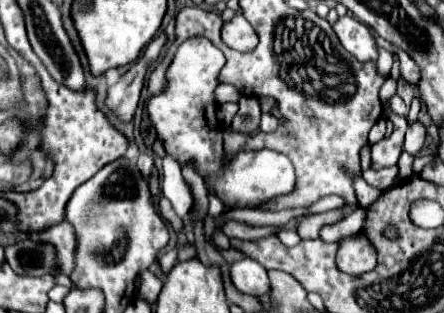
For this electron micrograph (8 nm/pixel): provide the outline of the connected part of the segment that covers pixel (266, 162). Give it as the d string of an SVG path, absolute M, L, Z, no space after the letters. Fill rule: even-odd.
M192 37L183 42L175 54L173 64L167 70L167 88L163 94L149 100L149 118L157 130L157 136L163 140L165 150L187 162L195 158L197 170L207 180L209 188L225 202L227 208L255 208L261 202L291 192L295 184L295 172L291 160L273 150L245 152L237 154L233 162L225 164L223 158L223 132L217 130L215 116L215 98L213 90L217 88L217 76L225 64L221 50L204 37Z

